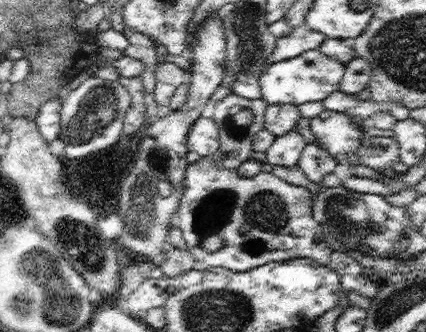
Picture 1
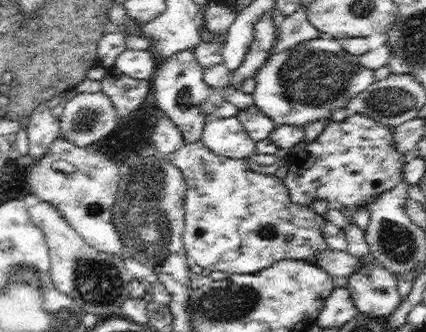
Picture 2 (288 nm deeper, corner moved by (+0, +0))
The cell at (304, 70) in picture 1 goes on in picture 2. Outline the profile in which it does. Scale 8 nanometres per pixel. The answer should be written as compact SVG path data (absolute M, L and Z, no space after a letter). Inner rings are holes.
M323 34L315 40L301 42L285 52L269 56L263 68L259 68L253 90L255 106L273 120L273 124L299 124L301 128L307 122L331 116L331 110L345 108L347 102L367 90L373 84L373 72L359 66L357 58L341 50L339 40L325 38Z

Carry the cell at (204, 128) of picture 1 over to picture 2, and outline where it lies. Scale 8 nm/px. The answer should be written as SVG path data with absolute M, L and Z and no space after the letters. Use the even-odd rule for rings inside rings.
M221 118L205 122L199 142L211 152L225 158L243 160L245 156L255 154L255 142L247 136L237 118Z

